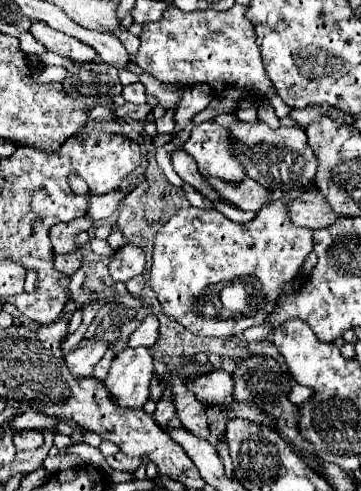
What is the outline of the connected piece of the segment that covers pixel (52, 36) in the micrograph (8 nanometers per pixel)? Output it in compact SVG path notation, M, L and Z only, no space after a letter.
M42 21L34 23L30 33L36 37L36 41L46 45L48 51L54 51L62 57L68 57L72 61L96 61L98 53L90 45L86 45L86 43L82 43L70 35L64 35L64 33L48 27Z

